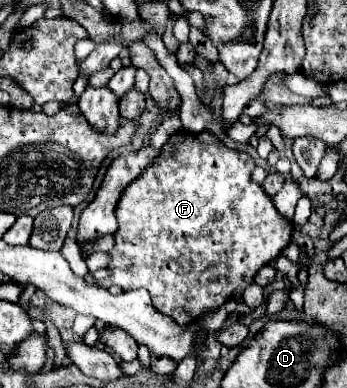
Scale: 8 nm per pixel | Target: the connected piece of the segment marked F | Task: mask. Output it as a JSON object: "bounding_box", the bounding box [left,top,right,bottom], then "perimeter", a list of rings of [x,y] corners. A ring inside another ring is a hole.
{"bounding_box":[100,131,292,325],"perimeter":[[[180,131],[176,135],[170,137],[170,141],[164,145],[164,155],[160,155],[160,159],[154,159],[142,173],[138,179],[134,179],[122,193],[118,205],[116,205],[116,219],[118,219],[118,231],[114,233],[114,247],[110,251],[110,263],[108,263],[108,271],[110,271],[110,277],[106,277],[102,281],[100,287],[110,287],[110,285],[118,285],[122,287],[124,291],[130,291],[130,289],[148,289],[150,295],[152,295],[152,303],[156,307],[156,311],[160,311],[162,315],[168,315],[172,319],[176,319],[176,323],[180,325],[186,325],[186,323],[192,323],[192,321],[198,321],[198,317],[202,313],[206,313],[208,309],[216,309],[220,305],[224,305],[228,299],[232,299],[234,291],[244,291],[250,283],[254,283],[254,277],[258,273],[260,267],[272,263],[280,253],[282,249],[290,243],[292,239],[292,223],[288,219],[284,219],[272,199],[264,193],[264,189],[258,185],[258,183],[252,183],[252,171],[254,171],[256,163],[254,163],[254,157],[250,153],[244,153],[244,151],[236,151],[236,149],[228,149],[224,147],[212,133],[204,131],[204,133],[190,133],[190,131]],[[172,143],[176,143],[176,153],[174,155],[168,155],[168,147],[172,147]]]}

